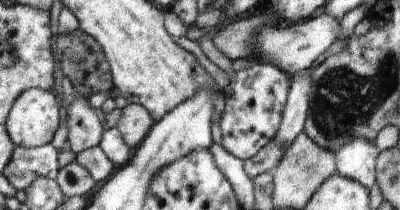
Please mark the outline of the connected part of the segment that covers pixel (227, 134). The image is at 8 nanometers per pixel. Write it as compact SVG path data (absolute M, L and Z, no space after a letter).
M270 63L252 64L235 72L226 96L226 110L222 116L222 146L241 161L252 158L264 145L271 142L278 130L285 107L290 78Z

